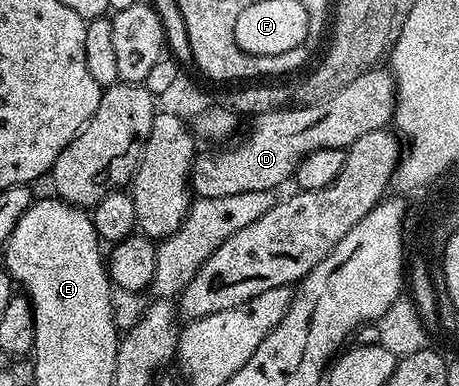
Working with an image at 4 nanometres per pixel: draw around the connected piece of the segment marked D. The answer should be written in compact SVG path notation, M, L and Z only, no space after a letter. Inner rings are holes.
M378 66L359 74L355 82L347 82L347 86L319 104L278 107L254 115L249 133L238 144L213 146L210 152L198 151L193 158L192 191L198 197L207 198L251 191L273 192L296 173L299 162L307 158L307 154L324 148L350 148L355 138L385 128L392 121L395 105L397 86L393 83L393 73Z

